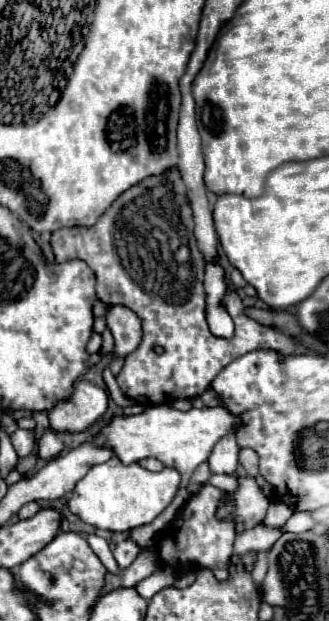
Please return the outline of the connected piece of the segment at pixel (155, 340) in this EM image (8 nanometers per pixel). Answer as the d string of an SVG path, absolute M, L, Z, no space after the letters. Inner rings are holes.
M167 169L161 175L147 177L145 181L133 185L125 193L121 193L113 205L99 217L93 227L69 227L53 231L51 245L55 253L55 261L63 263L69 259L83 259L97 275L97 295L107 305L123 303L131 307L143 319L143 341L141 345L125 359L123 369L117 375L117 385L121 391L147 405L171 405L177 399L193 399L205 393L215 375L229 365L233 359L257 349L273 349L281 355L295 353L295 339L281 333L275 327L265 327L245 315L243 301L235 289L229 287L225 293L225 309L233 317L235 330L231 339L213 337L209 333L209 325L205 321L205 257L197 247L197 239L193 235L193 211L187 199L185 183L181 181L179 169ZM161 345L165 353L157 355L155 347Z

